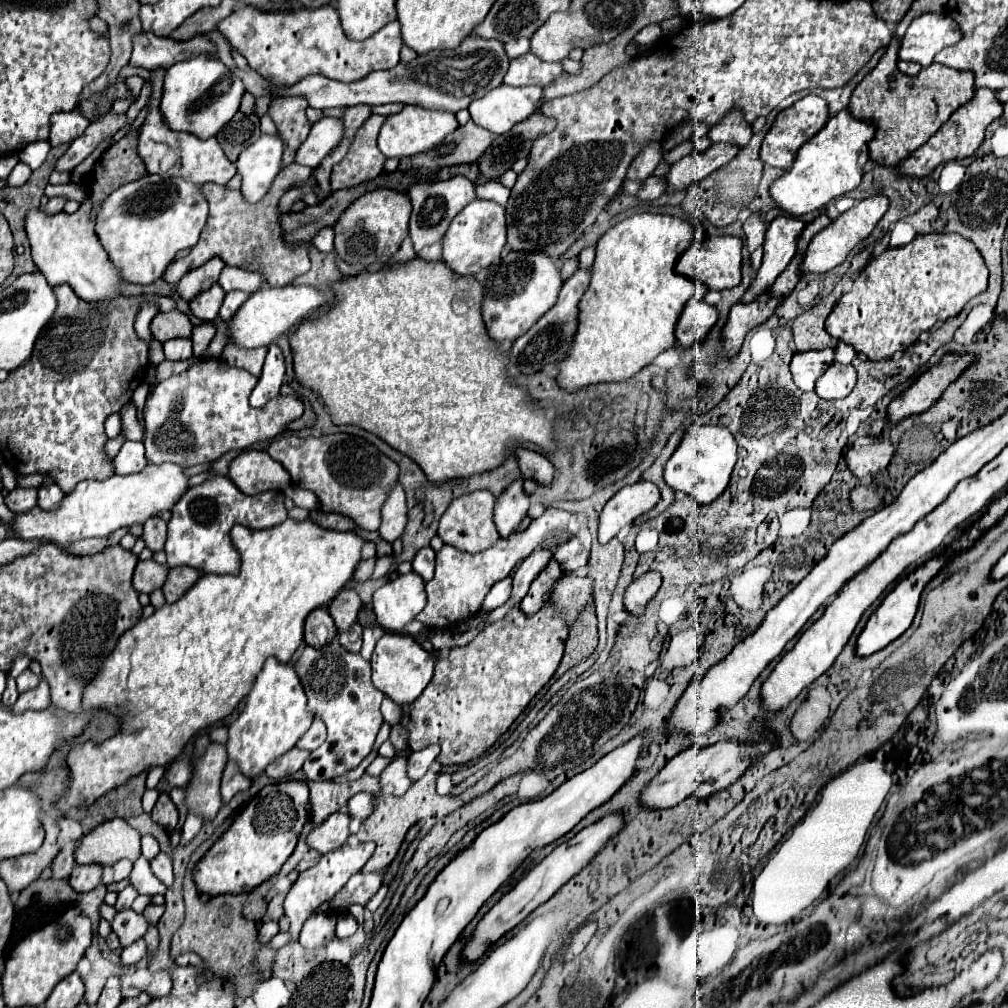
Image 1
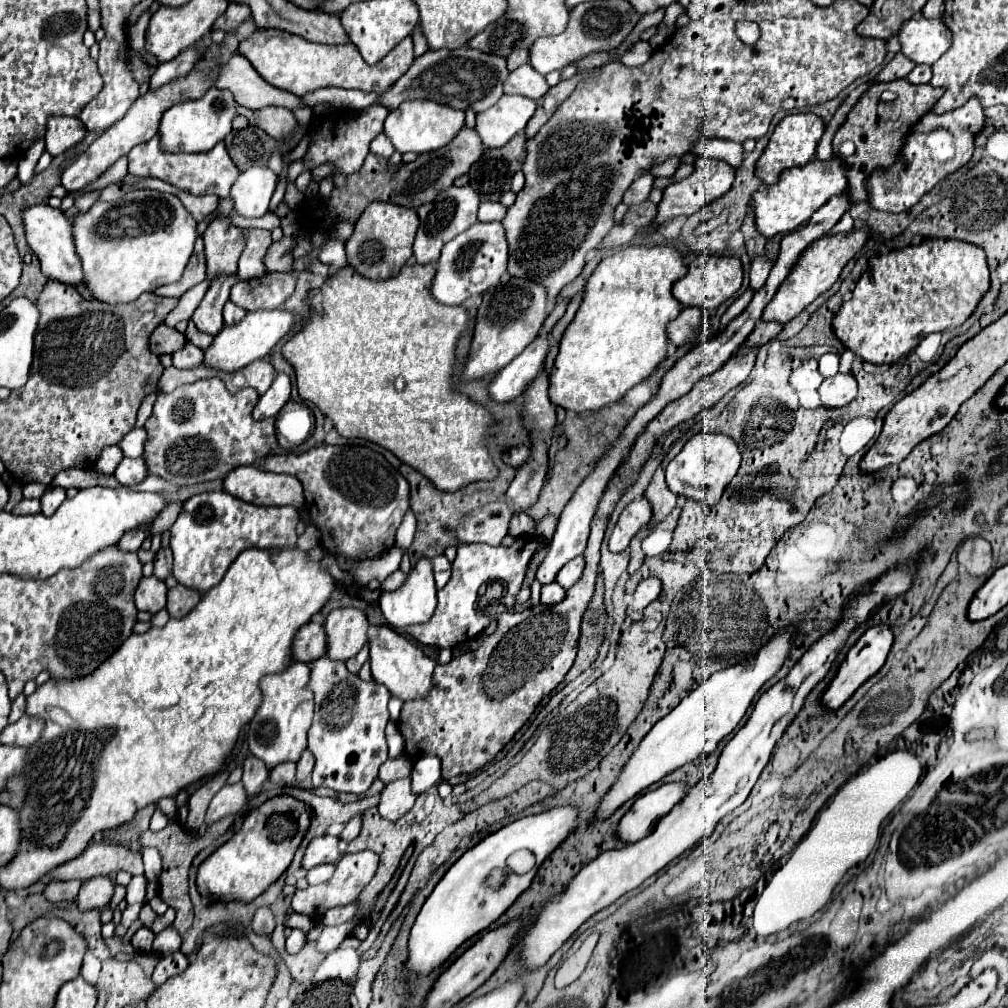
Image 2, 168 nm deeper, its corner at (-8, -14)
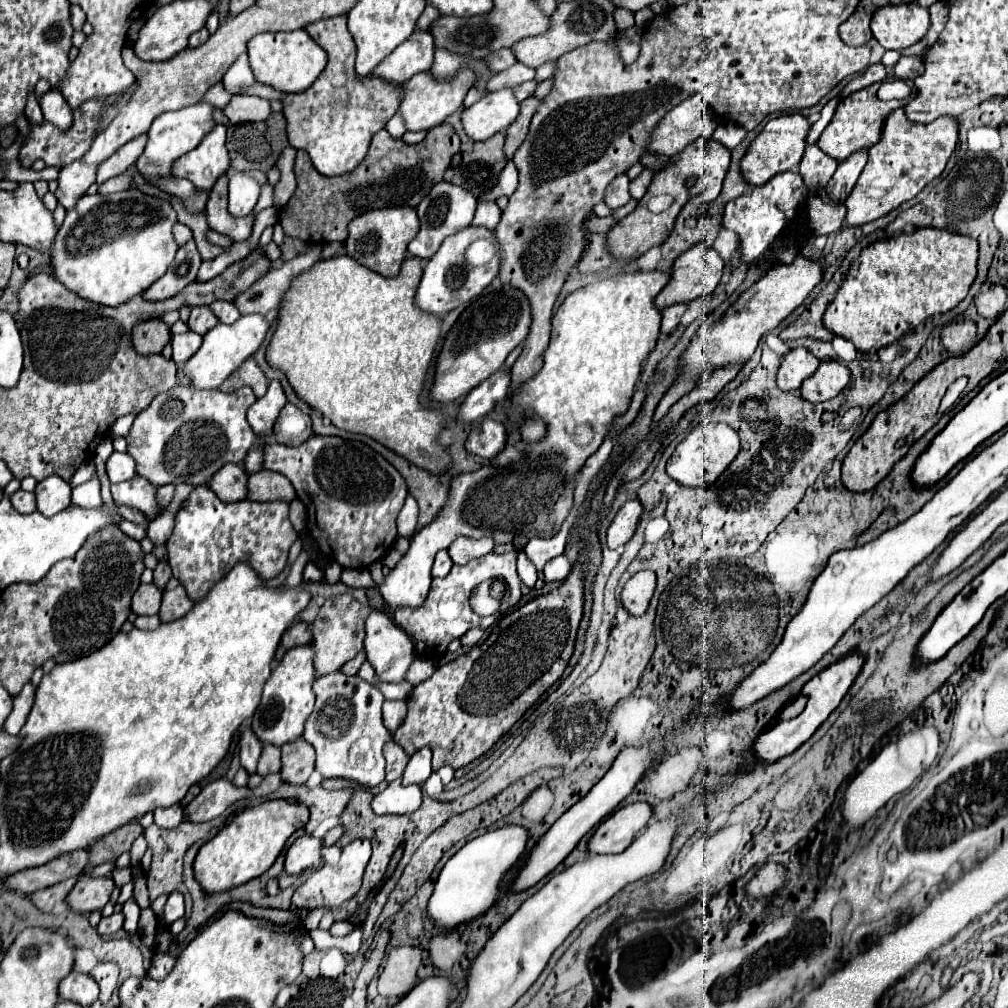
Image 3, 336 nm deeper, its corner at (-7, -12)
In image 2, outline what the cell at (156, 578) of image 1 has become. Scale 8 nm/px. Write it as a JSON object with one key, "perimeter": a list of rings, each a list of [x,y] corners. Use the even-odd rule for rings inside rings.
{"perimeter":[[[155,575],[141,579],[135,591],[135,605],[139,611],[157,613],[165,607],[165,599],[167,599],[167,585],[161,579],[157,579]]]}

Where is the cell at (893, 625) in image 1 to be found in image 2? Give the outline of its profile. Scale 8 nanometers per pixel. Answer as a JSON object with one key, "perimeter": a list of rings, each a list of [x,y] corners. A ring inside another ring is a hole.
{"perimeter":[[[891,625],[869,627],[869,629],[863,633],[863,637],[849,649],[845,661],[843,661],[841,667],[839,667],[837,677],[831,681],[829,689],[827,689],[825,695],[823,695],[823,705],[827,705],[829,709],[841,707],[841,705],[855,693],[855,689],[857,689],[861,683],[865,683],[869,677],[873,677],[873,675],[885,665],[885,659],[887,659],[889,651],[891,651],[891,647],[893,647],[893,641],[895,641],[893,637],[895,637],[895,635],[893,635],[893,627],[891,627]]]}

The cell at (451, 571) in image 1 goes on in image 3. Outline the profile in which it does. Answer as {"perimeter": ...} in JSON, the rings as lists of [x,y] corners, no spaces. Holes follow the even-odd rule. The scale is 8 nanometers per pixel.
{"perimeter":[[[514,551],[504,553],[504,555],[488,553],[480,559],[472,559],[468,565],[454,565],[452,571],[444,579],[432,579],[432,587],[430,587],[430,593],[424,605],[416,609],[400,607],[394,611],[396,625],[402,627],[410,635],[418,657],[438,657],[446,653],[450,641],[460,639],[468,629],[472,627],[488,629],[498,619],[498,617],[478,617],[474,611],[470,611],[470,603],[468,603],[472,589],[480,585],[482,581],[490,581],[490,579],[500,579],[510,587],[508,601],[502,601],[500,605],[500,613],[506,613],[510,607],[514,607],[520,601],[520,587],[522,587],[522,581],[516,573],[516,553]]]}

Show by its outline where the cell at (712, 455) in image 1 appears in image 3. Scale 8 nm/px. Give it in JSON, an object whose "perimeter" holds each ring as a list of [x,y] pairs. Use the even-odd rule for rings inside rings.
{"perimeter":[[[700,423],[684,441],[678,443],[676,451],[666,463],[666,473],[686,487],[706,487],[720,477],[720,473],[734,461],[740,449],[738,433],[726,423]]]}

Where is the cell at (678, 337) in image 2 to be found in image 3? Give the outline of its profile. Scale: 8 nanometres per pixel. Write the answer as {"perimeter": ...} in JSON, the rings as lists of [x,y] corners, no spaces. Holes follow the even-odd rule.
{"perimeter":[[[684,303],[662,309],[662,327],[660,327],[660,333],[664,333],[664,335],[672,333],[678,327],[680,317],[684,315],[684,311],[686,311],[686,305]]]}

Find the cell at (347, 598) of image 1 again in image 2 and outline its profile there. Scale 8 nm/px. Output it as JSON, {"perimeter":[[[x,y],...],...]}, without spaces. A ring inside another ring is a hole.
{"perimeter":[[[355,607],[333,609],[325,621],[329,659],[347,661],[359,653],[367,641],[367,617]]]}

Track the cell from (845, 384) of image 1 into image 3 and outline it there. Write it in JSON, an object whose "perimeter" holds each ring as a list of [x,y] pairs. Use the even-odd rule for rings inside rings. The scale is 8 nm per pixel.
{"perimeter":[[[822,361],[812,377],[800,385],[804,401],[820,403],[836,397],[850,381],[850,369],[838,361]]]}

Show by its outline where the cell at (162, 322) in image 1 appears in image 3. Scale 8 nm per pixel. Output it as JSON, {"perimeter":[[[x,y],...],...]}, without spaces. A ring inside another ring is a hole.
{"perimeter":[[[150,319],[136,323],[132,329],[132,343],[140,355],[162,353],[164,345],[170,341],[170,329],[160,319]]]}

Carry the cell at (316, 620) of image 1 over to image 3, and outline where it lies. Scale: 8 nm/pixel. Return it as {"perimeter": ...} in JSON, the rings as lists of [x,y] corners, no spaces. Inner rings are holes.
{"perimeter":[[[304,621],[292,623],[292,625],[286,629],[286,633],[282,635],[282,641],[280,641],[278,649],[276,649],[276,661],[280,661],[288,649],[298,647],[298,645],[306,645],[306,643],[310,643],[310,641],[312,641],[312,635],[310,635],[310,631],[308,631],[308,625],[306,625]]]}

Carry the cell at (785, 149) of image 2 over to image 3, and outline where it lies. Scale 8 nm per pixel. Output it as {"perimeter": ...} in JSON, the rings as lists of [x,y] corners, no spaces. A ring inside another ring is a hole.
{"perimeter":[[[782,115],[778,119],[770,119],[760,135],[750,143],[746,149],[742,161],[740,161],[740,173],[748,181],[748,185],[764,185],[770,181],[776,173],[784,173],[800,163],[802,153],[806,149],[806,135],[810,131],[810,123],[802,115]]]}

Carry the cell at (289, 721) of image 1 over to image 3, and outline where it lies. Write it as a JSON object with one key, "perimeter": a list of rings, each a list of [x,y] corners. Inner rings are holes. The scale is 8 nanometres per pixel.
{"perimeter":[[[308,643],[300,645],[300,649],[290,649],[268,677],[262,691],[262,701],[252,717],[252,731],[260,737],[260,741],[282,747],[284,743],[290,743],[302,735],[308,713],[312,713],[314,709],[314,681],[314,645]]]}

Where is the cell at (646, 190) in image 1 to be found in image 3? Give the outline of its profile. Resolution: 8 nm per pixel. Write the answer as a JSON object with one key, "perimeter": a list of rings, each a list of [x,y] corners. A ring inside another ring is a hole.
{"perimeter":[[[592,215],[592,217],[588,217],[588,223],[584,223],[584,227],[586,227],[588,233],[606,233],[614,223],[616,221],[612,217],[596,217],[596,215]]]}

